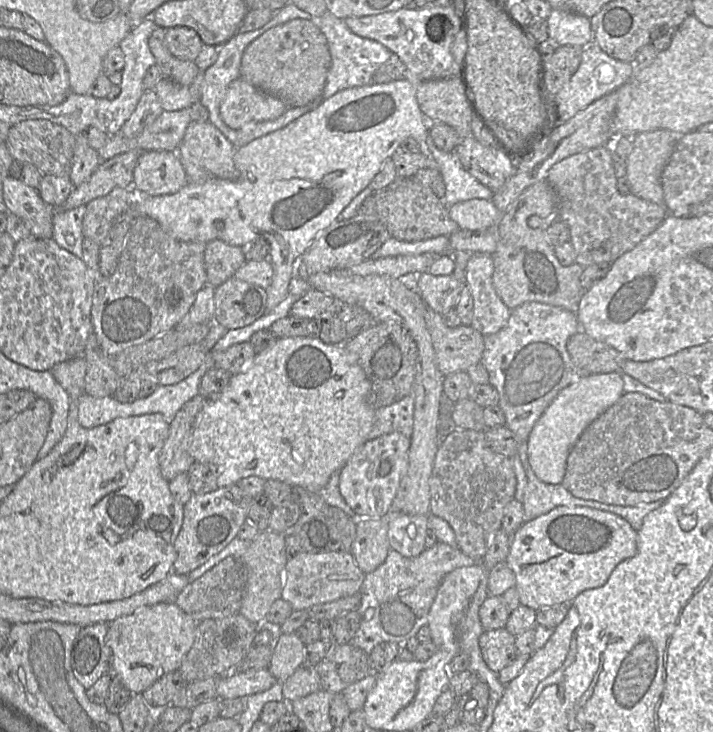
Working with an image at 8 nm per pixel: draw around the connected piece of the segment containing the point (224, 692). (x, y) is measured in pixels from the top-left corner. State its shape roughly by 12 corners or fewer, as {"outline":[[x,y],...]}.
{"outline":[[268,668],[218,678],[217,698],[247,698],[276,682]]}

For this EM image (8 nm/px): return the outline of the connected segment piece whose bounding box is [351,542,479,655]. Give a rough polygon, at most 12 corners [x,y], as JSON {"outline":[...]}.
{"outline":[[437,542],[365,574],[351,644],[369,655],[428,624],[443,578],[479,561]]}

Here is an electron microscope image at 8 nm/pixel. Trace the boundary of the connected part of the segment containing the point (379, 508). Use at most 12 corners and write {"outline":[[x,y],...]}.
{"outline":[[410,437],[360,445],[339,490],[360,518],[385,518],[409,465]]}

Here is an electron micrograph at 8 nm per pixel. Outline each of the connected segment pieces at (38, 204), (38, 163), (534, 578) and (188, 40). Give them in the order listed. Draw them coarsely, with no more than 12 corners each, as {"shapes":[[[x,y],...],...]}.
{"shapes":[[[7,176],[8,212],[35,238],[52,238],[53,207],[38,190]],[[45,119],[21,121],[4,144],[42,175],[69,176],[75,136]],[[559,506],[506,563],[535,611],[603,586],[638,552],[622,517]],[[186,26],[164,29],[169,52],[194,61],[204,45]]]}

